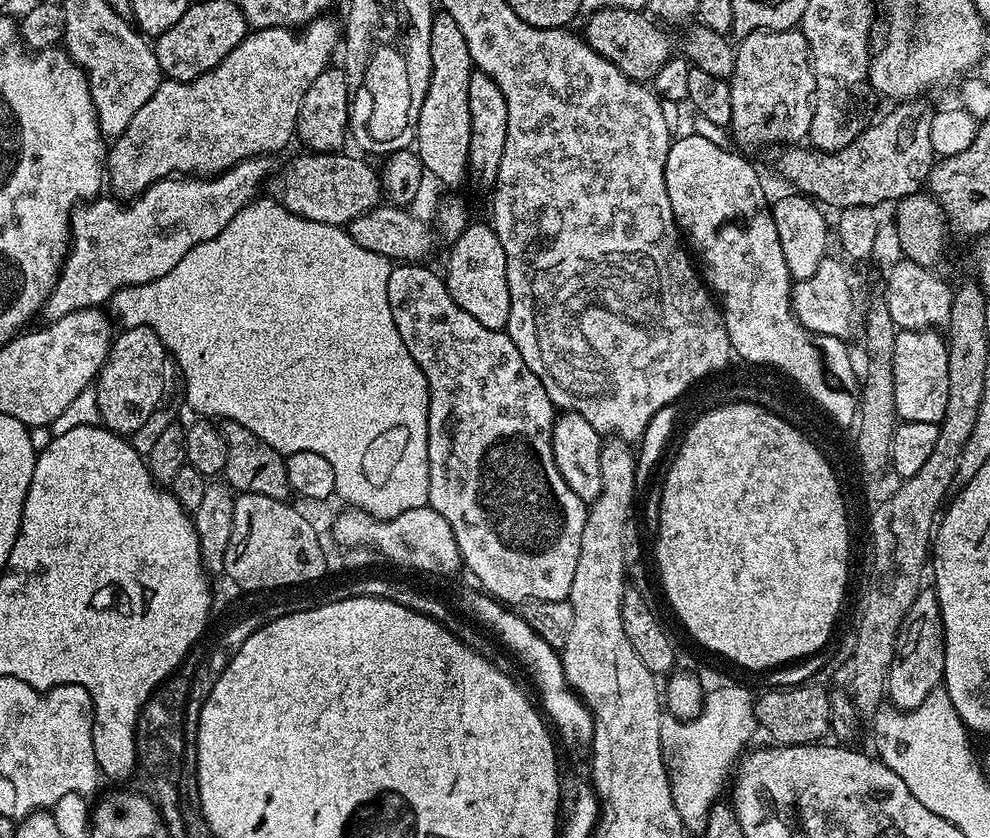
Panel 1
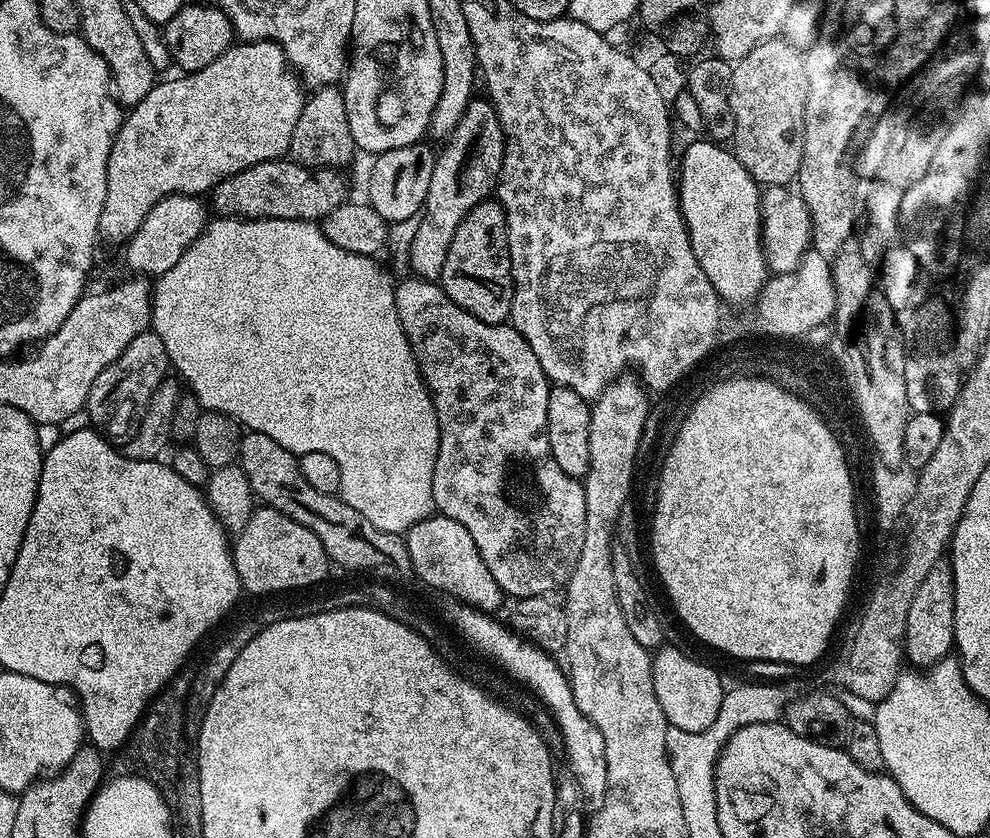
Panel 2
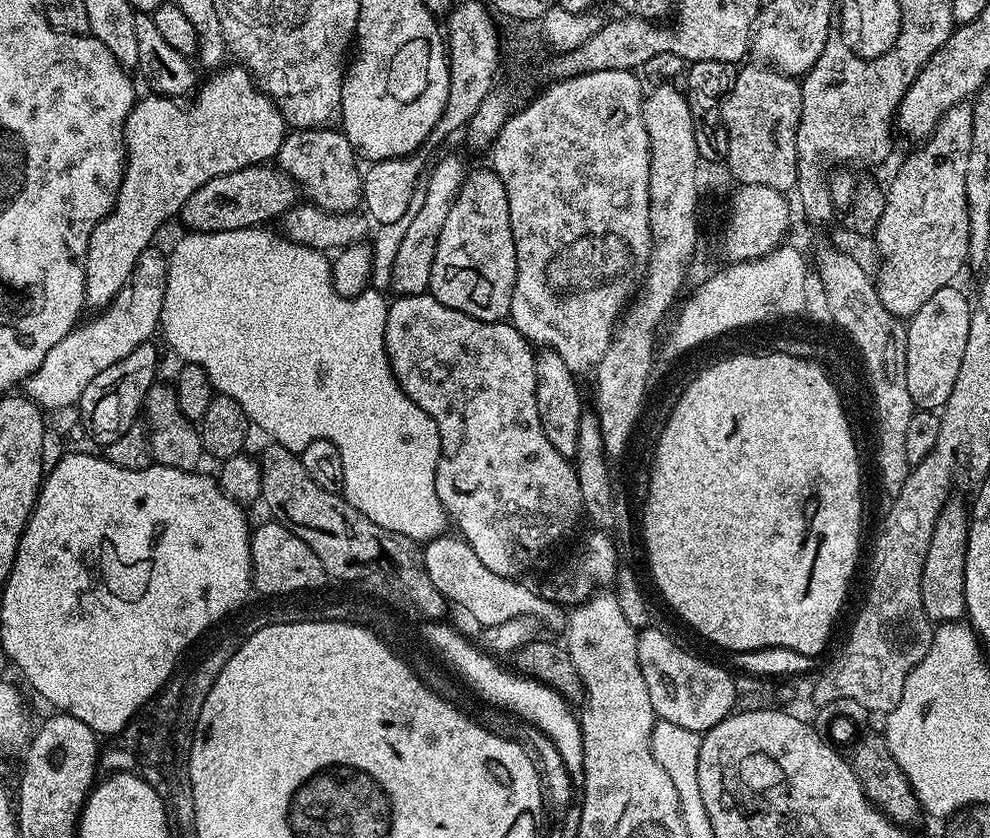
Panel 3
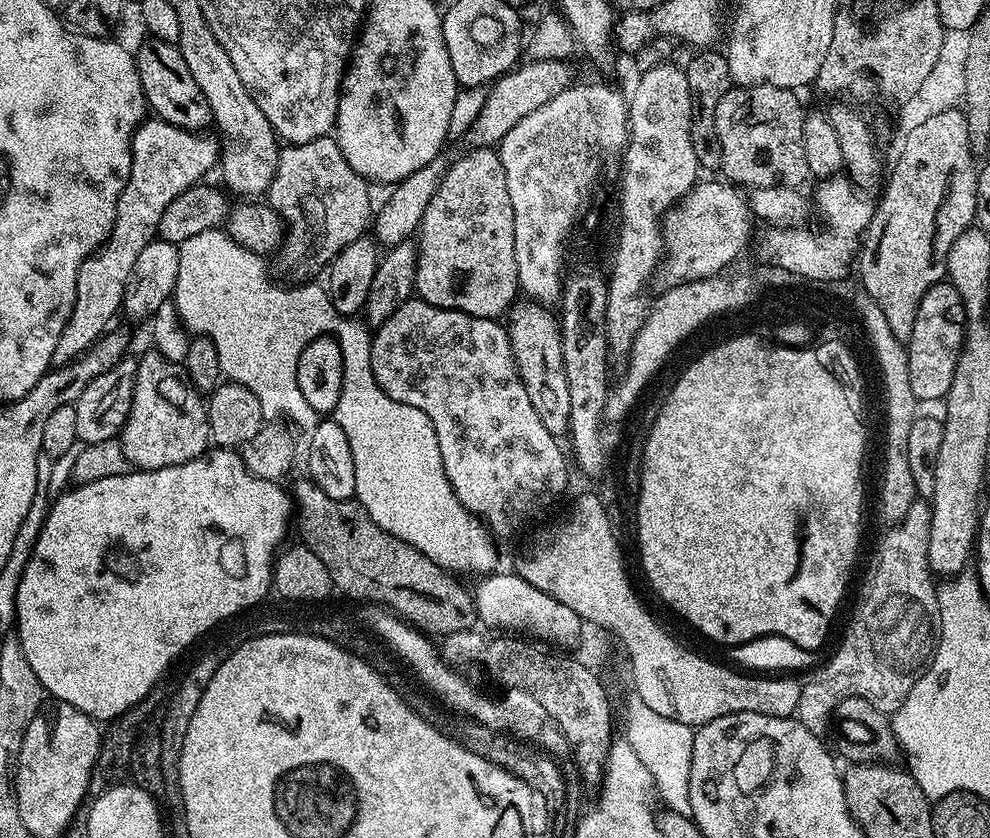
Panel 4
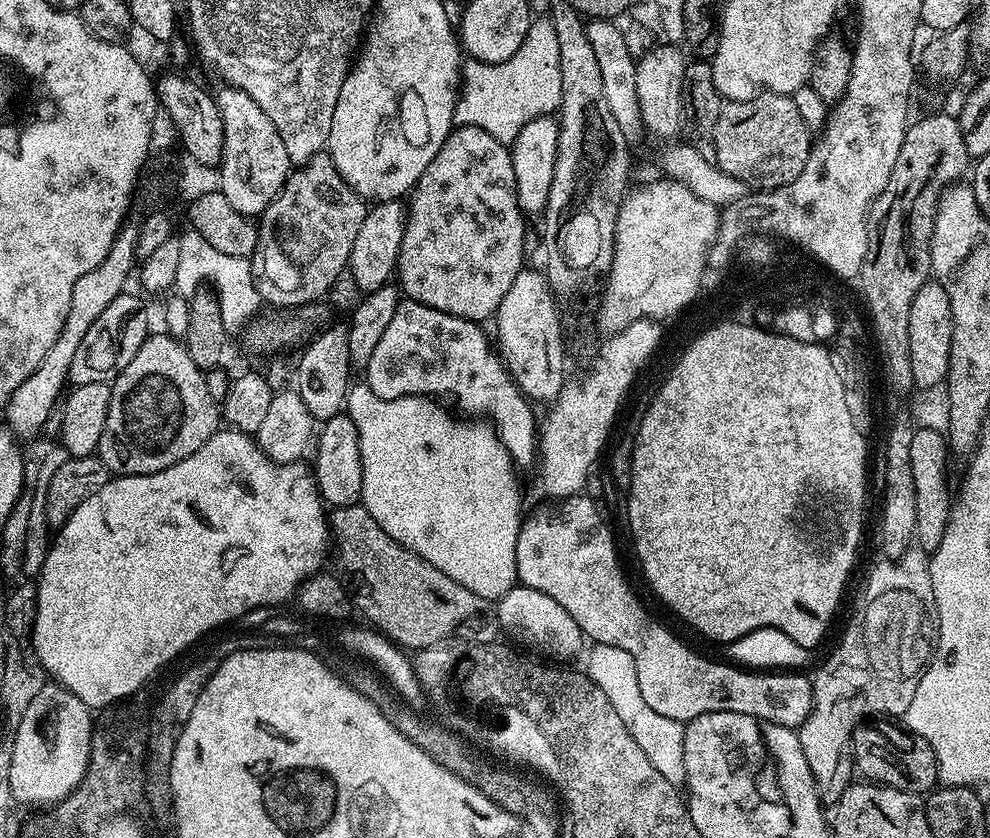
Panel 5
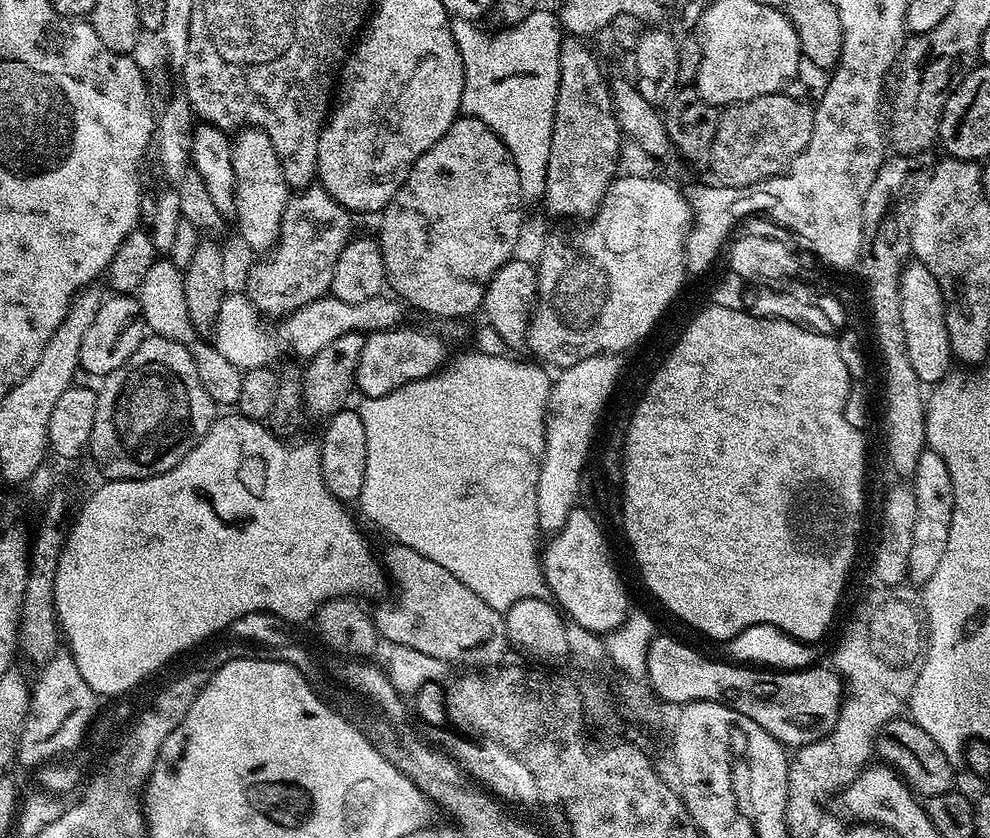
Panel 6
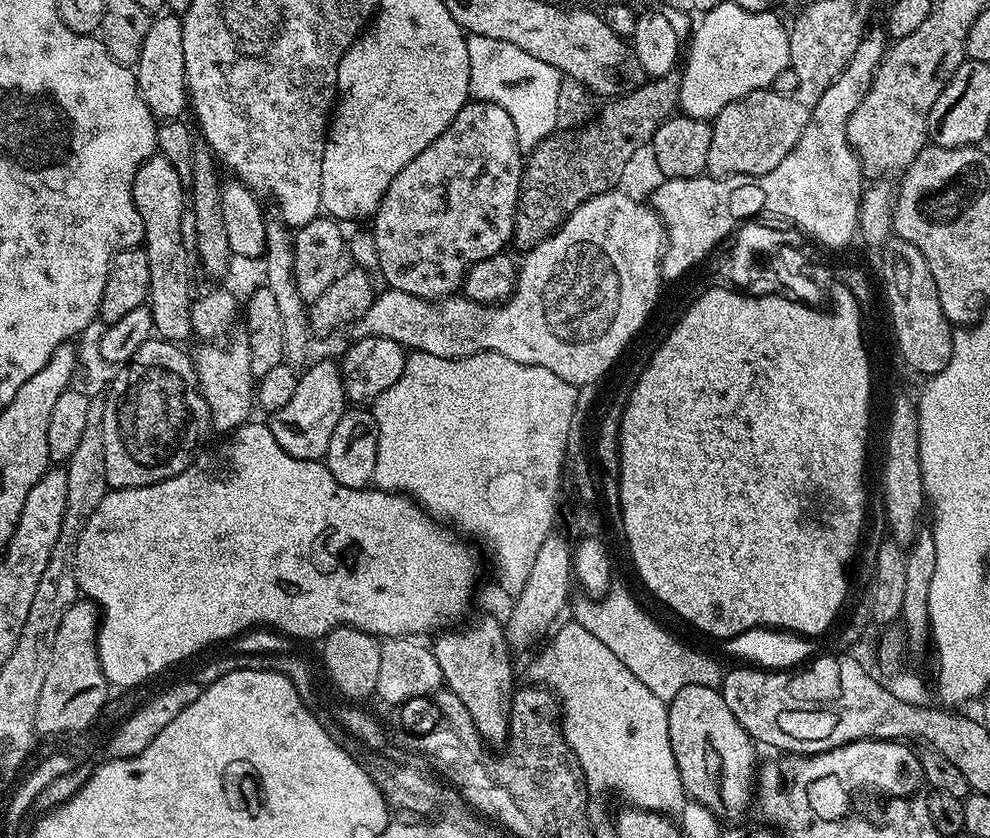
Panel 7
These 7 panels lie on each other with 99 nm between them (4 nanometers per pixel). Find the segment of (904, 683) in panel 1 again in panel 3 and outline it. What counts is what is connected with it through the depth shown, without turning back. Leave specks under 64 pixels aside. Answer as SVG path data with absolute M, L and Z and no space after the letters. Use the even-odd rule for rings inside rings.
M949 499L948 505L938 514L934 534L930 534L930 550L926 550L926 562L922 565L922 606L933 622L956 622L965 615L964 595L966 586L966 546L968 545L967 503Z

